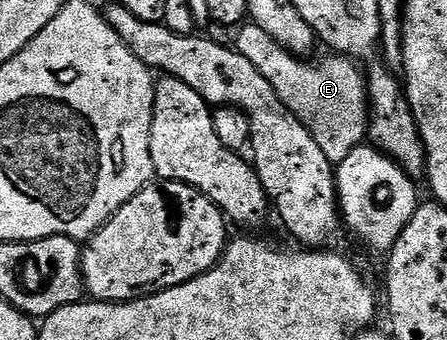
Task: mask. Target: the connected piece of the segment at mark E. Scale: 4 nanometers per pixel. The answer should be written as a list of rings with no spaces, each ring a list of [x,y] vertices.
[[[251,22],[237,28],[236,49],[244,57],[248,57],[248,61],[252,61],[252,65],[256,65],[256,69],[260,69],[260,73],[264,73],[268,85],[272,85],[272,89],[276,89],[276,97],[280,97],[280,101],[284,101],[284,105],[302,122],[304,129],[308,129],[308,133],[312,133],[316,145],[320,145],[320,150],[324,152],[324,157],[328,157],[330,163],[335,165],[342,163],[344,157],[348,157],[348,153],[352,153],[367,142],[366,76],[363,68],[355,60],[337,53],[330,53],[327,54],[327,59],[322,59],[319,63],[310,63],[314,61],[307,61],[305,58],[295,55],[293,51],[286,51],[279,43],[272,41],[272,37],[268,37],[268,33],[264,33],[264,29],[260,29]]]

